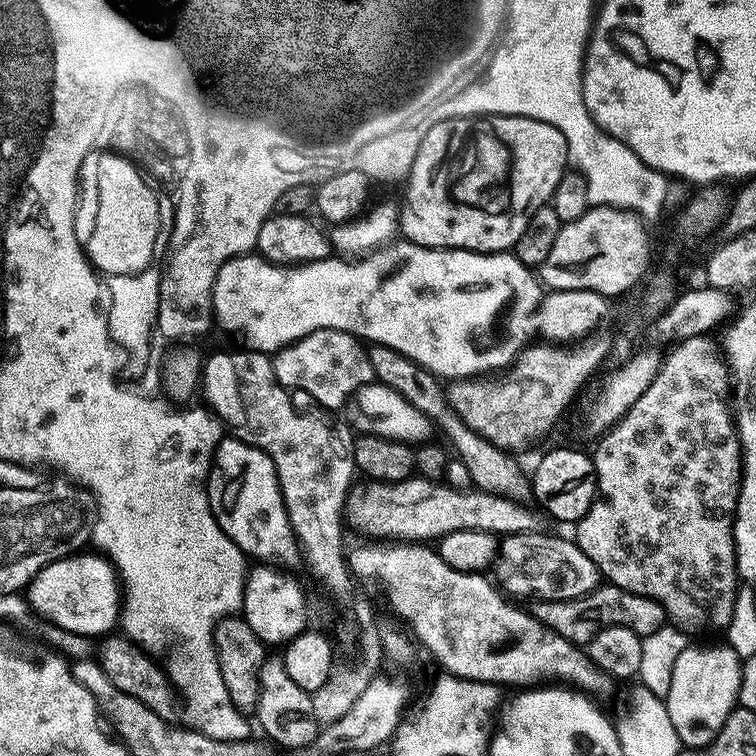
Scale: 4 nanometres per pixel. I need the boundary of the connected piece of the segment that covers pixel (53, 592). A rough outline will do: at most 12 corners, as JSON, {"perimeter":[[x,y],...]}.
{"perimeter":[[104,554],[64,556],[26,589],[61,633],[117,627],[122,581]]}

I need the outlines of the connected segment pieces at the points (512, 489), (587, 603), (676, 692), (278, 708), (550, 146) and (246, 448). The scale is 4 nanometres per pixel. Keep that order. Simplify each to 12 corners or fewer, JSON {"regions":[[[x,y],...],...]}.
{"regions":[[[390,346],[368,348],[372,375],[422,410],[479,491],[519,500],[517,457],[448,404],[441,377]],[[605,583],[534,615],[577,646],[621,624],[641,638],[666,624],[657,600]],[[689,645],[667,714],[681,745],[704,750],[739,701],[742,658]],[[265,655],[254,715],[273,745],[308,748],[322,732],[311,692],[283,655]],[[455,116],[422,138],[409,244],[515,249],[569,167],[554,126]],[[221,439],[206,487],[219,528],[256,562],[297,538],[274,462]]]}

